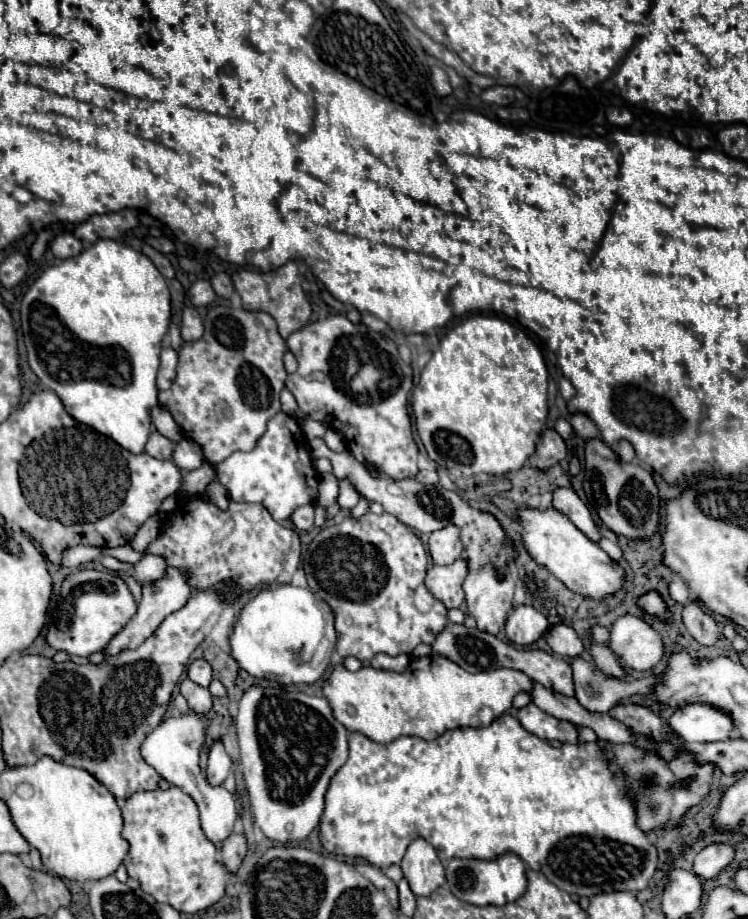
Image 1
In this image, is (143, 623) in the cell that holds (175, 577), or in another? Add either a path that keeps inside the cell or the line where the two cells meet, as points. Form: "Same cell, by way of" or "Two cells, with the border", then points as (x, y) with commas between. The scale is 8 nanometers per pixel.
Same cell, by way of (141, 621)

